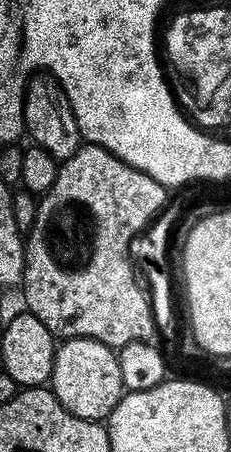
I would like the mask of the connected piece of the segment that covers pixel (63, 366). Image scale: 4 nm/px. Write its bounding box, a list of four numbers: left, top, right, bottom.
[51,337,127,422]

